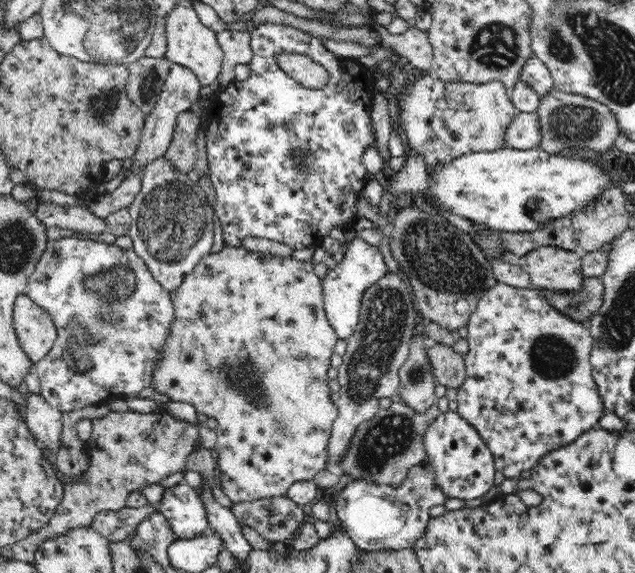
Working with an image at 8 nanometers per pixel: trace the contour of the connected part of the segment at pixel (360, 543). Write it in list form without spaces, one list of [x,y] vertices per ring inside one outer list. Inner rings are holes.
[[[423,461],[407,470],[407,478],[398,485],[368,482],[363,478],[348,482],[334,499],[334,520],[348,533],[358,548],[364,551],[412,549],[427,529],[429,510],[449,499],[437,483],[434,467]]]

